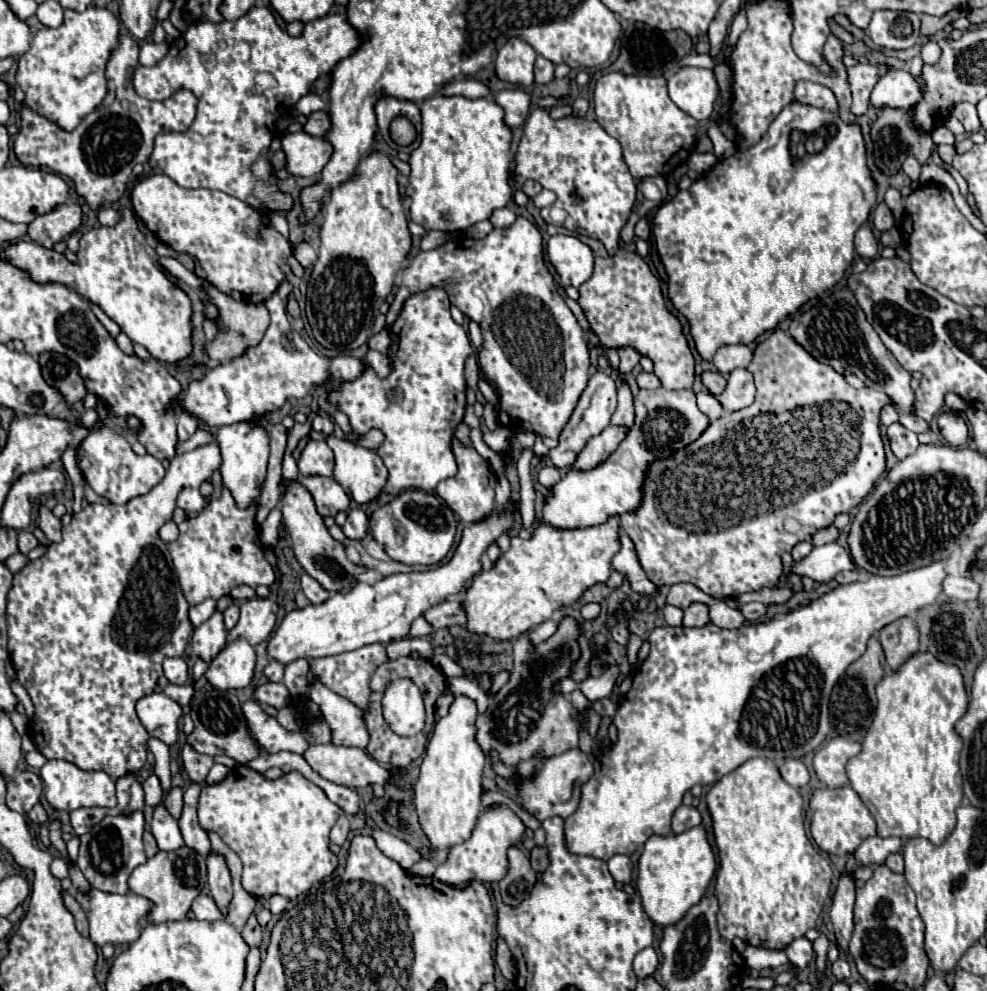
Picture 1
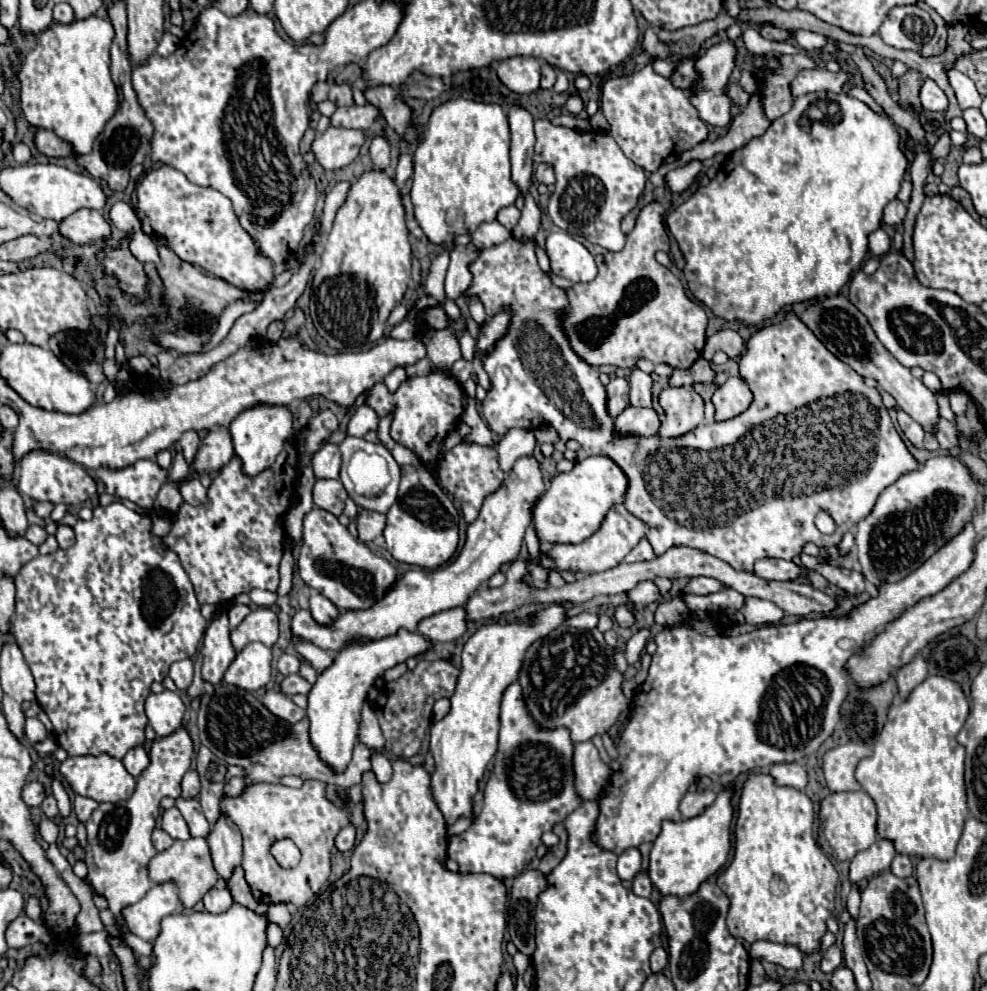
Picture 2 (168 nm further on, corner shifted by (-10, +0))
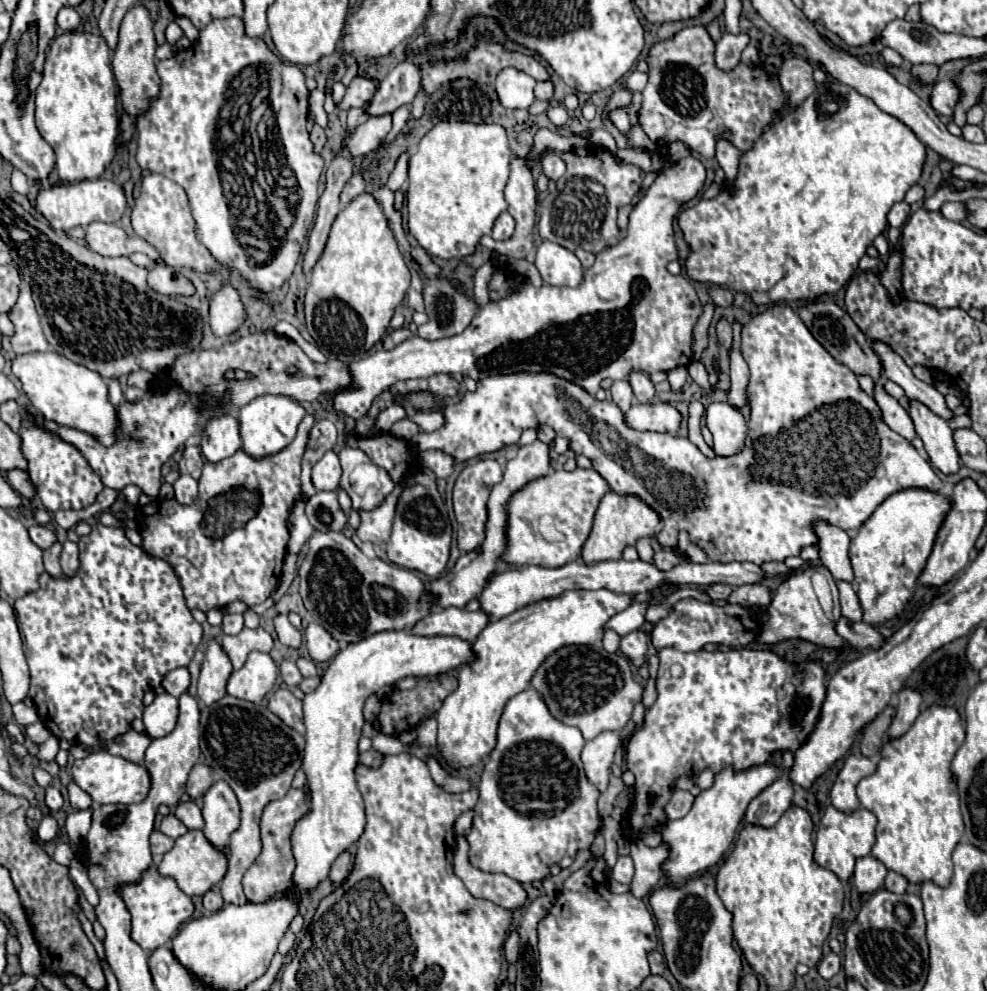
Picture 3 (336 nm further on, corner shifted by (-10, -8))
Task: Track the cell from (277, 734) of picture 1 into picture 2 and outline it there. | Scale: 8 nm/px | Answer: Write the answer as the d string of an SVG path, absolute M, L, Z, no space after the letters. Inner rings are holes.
M266 691L262 703L264 703L264 707L266 707L272 715L276 715L276 717L288 721L288 723L300 721L300 719L304 717L304 713L306 713L304 709L296 707L296 705L292 703L292 699L286 697L286 695L280 693L280 691Z

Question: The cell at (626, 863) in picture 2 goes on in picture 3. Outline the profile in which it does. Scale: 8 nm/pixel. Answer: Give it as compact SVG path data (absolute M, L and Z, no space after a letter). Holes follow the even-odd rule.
M628 855L626 857L618 857L618 863L612 869L612 879L618 881L618 883L630 885L632 877L634 877L634 863L632 863L632 859Z

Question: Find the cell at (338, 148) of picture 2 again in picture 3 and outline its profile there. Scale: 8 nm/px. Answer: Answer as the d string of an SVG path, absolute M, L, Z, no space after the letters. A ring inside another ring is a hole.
M390 113L374 115L364 125L360 125L346 139L346 143L348 143L354 157L366 155L366 153L374 151L384 141L384 137L390 133L390 129L392 129L392 115Z

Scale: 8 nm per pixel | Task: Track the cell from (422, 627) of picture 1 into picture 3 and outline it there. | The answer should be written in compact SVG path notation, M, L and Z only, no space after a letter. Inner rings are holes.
M458 607L436 609L424 619L420 619L412 633L414 635L458 635L466 641L476 641L480 631L488 625L488 615L484 611L464 611Z

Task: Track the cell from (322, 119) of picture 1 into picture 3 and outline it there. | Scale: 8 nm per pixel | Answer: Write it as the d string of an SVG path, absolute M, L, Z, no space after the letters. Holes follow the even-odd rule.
M402 59L380 83L380 91L374 95L370 115L382 115L384 111L392 113L396 107L404 103L410 105L418 89L420 89L418 67L412 61Z

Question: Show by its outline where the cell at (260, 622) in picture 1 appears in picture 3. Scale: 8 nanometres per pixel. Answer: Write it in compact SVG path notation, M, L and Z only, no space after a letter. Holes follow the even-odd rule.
M244 627L238 635L224 635L220 639L220 647L226 651L226 655L232 661L234 669L240 669L248 657L250 651L262 651L268 653L272 649L272 637L262 627L248 629Z

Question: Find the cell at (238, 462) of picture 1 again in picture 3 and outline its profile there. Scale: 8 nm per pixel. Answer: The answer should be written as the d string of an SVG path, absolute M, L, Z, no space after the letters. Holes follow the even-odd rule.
M262 395L256 397L252 403L244 405L238 411L238 419L240 419L240 435L242 435L242 449L260 459L266 455L274 455L280 449L284 449L286 445L292 443L292 439L296 437L296 429L300 425L300 421L304 419L306 411L304 407L284 395Z

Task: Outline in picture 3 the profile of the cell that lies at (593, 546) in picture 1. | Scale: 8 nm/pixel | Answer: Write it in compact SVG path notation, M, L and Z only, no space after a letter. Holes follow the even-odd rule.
M608 491L596 509L598 521L594 523L590 537L582 549L582 561L584 563L598 563L606 559L620 559L622 549L626 545L636 545L638 537L652 537L660 523L660 515L646 505L640 497L636 495L618 495L616 491Z

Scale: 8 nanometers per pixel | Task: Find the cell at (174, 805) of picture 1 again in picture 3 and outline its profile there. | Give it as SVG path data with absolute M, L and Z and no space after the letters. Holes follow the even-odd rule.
M196 763L190 771L188 783L186 783L186 793L190 799L196 799L200 795L204 795L204 791L214 783L214 771L210 765L204 763Z

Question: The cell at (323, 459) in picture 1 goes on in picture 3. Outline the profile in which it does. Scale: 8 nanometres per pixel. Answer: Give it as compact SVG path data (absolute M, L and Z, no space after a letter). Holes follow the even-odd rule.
M328 451L312 469L312 483L318 491L336 491L340 485L340 477L342 469L334 451Z

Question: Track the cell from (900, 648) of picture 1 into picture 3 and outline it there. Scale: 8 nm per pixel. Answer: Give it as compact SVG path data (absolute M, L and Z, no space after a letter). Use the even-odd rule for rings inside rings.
M902 689L898 693L896 717L888 729L888 739L898 739L912 727L912 723L920 715L920 703L922 703L920 695L916 695L916 691L912 689Z

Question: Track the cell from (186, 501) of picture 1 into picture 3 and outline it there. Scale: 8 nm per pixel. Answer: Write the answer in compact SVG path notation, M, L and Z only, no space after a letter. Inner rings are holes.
M180 475L178 481L174 483L174 493L176 493L178 503L192 505L198 497L198 481L192 479L190 475Z

